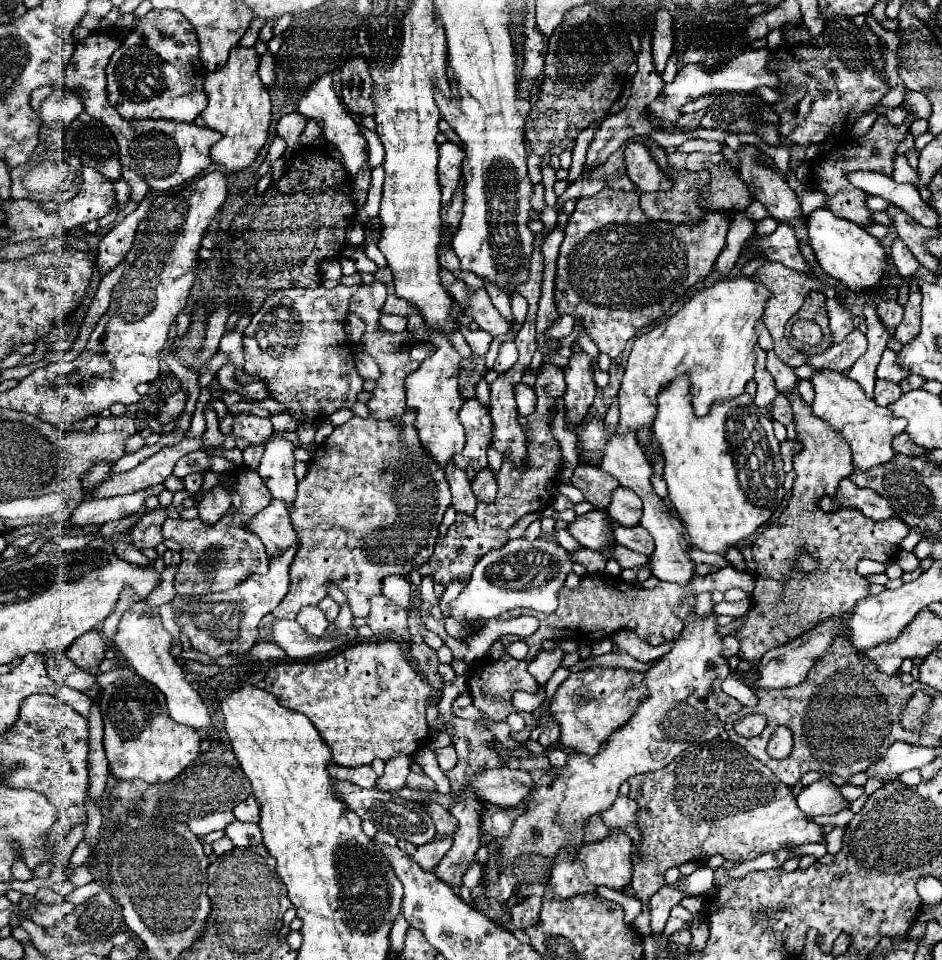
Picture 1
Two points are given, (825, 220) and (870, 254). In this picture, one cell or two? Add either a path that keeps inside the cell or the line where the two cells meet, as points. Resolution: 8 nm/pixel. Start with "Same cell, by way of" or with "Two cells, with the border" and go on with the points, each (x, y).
Same cell, by way of (842, 244)

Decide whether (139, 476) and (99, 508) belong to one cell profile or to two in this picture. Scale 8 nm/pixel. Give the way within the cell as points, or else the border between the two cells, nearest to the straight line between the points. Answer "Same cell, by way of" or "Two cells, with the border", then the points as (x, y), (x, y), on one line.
Two cells, with the border (93, 497), (100, 499), (112, 498), (135, 493), (136, 491), (146, 489), (146, 487), (164, 484)

